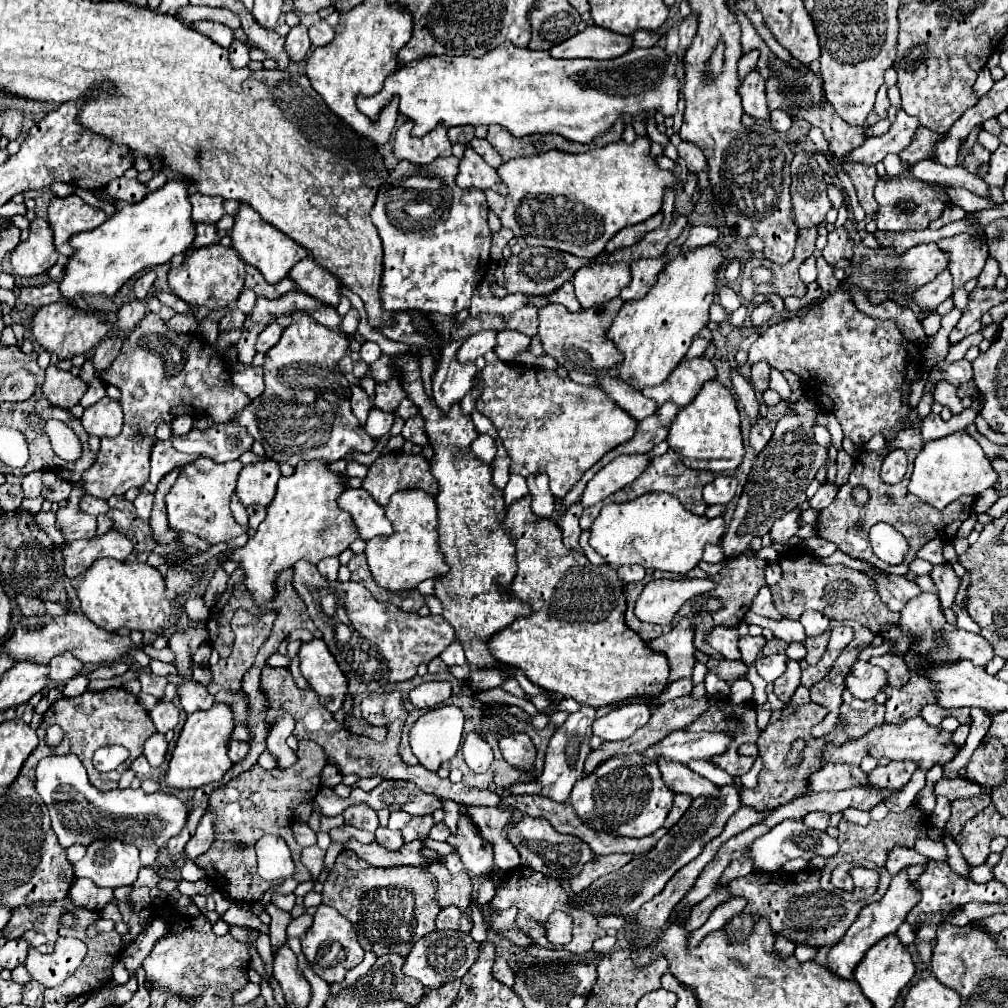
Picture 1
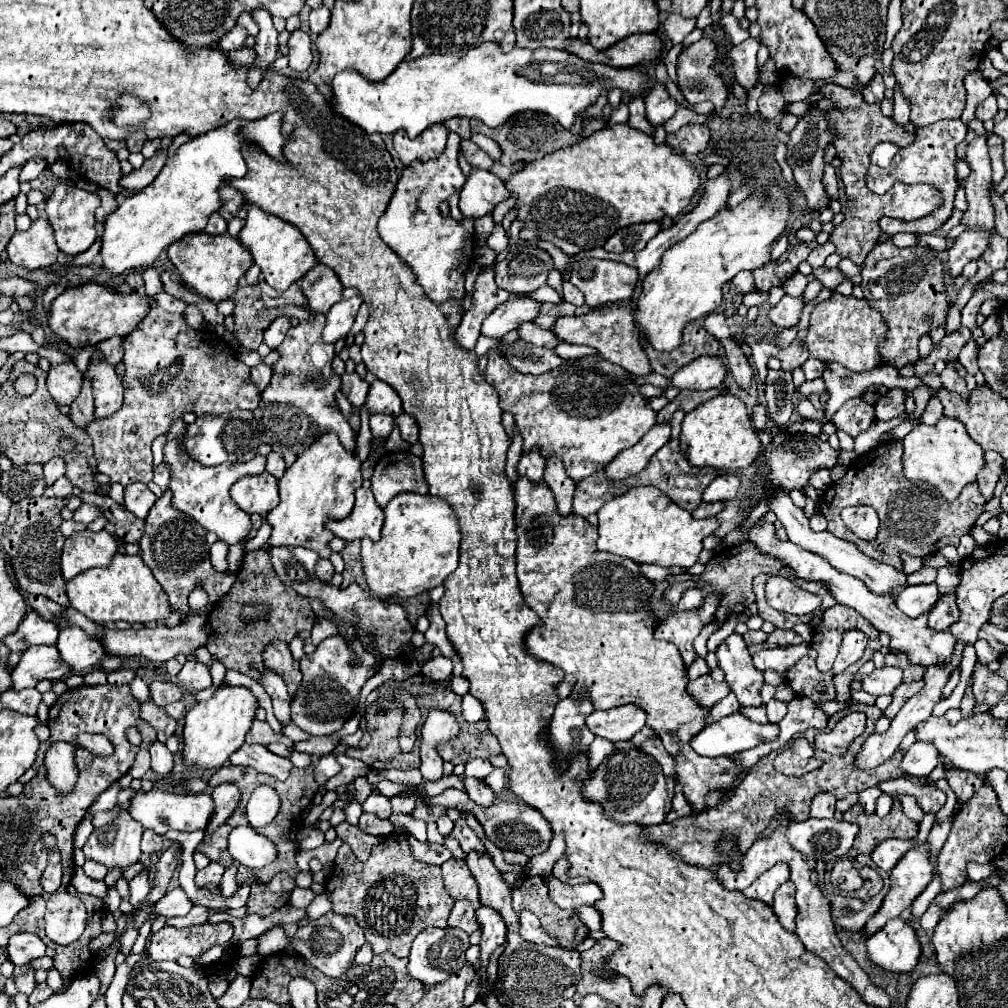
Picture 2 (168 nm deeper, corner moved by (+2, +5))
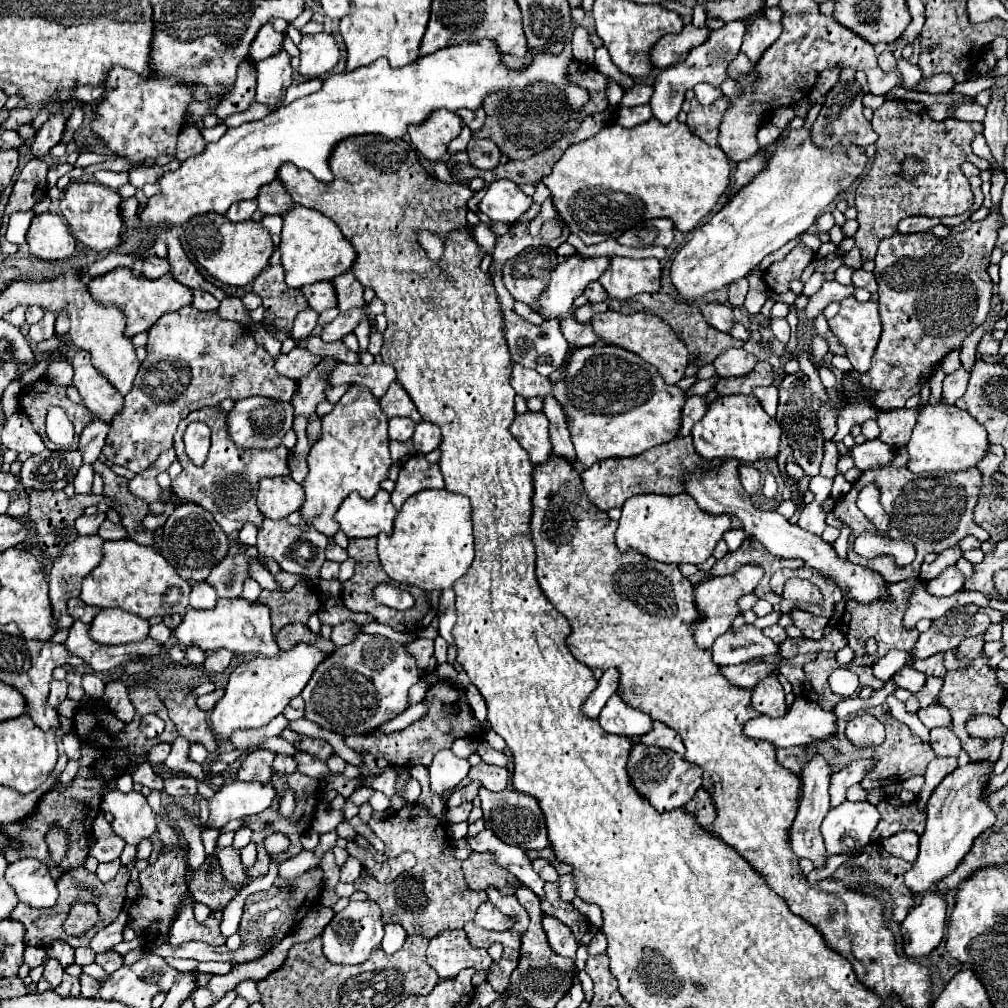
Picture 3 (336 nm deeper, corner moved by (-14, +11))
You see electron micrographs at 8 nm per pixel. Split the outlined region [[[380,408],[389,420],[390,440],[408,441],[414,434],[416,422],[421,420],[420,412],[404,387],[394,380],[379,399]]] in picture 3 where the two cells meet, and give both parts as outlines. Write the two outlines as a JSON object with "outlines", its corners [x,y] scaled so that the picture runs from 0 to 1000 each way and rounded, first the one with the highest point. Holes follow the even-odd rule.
{"outlines":[[[[391,377],[391,379],[386,382],[383,391],[377,394],[376,400],[382,415],[385,415],[385,417],[392,414],[404,414],[412,419],[418,417],[415,405],[413,405],[413,402],[407,392],[402,388],[401,384],[395,380],[395,377]]],[[[392,414],[386,417],[385,432],[387,437],[405,438],[411,431],[413,419],[404,414]]]]}

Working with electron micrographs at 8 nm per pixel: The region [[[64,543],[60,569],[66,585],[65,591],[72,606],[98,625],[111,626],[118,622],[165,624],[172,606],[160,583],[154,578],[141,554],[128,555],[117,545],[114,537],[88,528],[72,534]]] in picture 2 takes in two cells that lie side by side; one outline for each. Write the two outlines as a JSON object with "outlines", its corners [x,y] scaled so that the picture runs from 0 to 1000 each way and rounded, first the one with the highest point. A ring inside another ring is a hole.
{"outlines":[[[[87,524],[71,530],[63,539],[60,553],[60,564],[64,577],[87,564],[106,563],[115,548],[120,546],[113,533],[101,527]]],[[[122,546],[115,548],[109,561],[87,564],[69,574],[64,580],[68,601],[97,620],[110,621],[117,617],[164,619],[170,610],[171,601],[159,578],[153,573],[140,550],[127,551]]]]}

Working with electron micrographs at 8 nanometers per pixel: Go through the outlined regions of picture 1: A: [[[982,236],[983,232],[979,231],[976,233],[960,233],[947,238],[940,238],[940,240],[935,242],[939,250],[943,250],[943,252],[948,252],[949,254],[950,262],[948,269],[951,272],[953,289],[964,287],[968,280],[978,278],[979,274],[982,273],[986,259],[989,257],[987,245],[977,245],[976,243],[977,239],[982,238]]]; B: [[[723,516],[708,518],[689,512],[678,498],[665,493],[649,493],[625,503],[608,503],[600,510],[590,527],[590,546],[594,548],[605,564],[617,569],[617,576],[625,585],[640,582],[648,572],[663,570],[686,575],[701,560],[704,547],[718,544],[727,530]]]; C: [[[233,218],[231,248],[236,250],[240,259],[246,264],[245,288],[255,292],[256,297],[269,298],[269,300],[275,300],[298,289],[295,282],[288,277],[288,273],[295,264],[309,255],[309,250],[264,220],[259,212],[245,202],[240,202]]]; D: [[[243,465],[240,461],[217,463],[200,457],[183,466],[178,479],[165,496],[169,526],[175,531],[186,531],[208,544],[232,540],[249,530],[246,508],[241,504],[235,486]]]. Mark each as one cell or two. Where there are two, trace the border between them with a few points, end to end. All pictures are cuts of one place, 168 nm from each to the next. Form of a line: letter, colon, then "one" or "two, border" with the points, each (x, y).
A: one
B: two, border (616, 568), (625, 564), (639, 564), (647, 572)
C: two, border (246, 264), (250, 263), (253, 265), (270, 284), (274, 284), (283, 277), (287, 277)
D: two, border (234, 489), (229, 496), (229, 507), (233, 517), (241, 525), (247, 527)

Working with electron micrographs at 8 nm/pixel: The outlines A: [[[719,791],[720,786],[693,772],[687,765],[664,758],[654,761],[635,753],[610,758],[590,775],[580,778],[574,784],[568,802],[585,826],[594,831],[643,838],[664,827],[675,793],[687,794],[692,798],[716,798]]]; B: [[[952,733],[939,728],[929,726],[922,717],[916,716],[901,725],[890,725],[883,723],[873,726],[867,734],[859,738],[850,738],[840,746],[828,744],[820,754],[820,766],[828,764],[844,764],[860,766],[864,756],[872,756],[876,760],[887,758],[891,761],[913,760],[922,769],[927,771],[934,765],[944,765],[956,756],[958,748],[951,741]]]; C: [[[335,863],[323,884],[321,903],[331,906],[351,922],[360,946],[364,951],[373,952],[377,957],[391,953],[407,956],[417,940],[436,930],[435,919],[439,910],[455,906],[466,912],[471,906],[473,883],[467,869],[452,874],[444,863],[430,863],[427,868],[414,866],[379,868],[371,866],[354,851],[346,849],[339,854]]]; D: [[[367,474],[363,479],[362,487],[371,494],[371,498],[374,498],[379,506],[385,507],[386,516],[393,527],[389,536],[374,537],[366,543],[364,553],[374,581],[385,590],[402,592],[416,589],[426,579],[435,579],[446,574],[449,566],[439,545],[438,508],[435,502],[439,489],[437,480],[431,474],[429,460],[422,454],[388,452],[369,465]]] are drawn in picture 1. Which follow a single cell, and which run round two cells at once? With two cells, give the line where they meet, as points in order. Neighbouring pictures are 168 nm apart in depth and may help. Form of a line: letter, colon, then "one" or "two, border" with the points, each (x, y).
A: two, border (657, 761), (663, 783), (674, 793)
B: one
C: two, border (427, 868), (427, 871), (436, 883), (434, 896), (440, 909)
D: two, border (434, 499), (422, 489), (407, 488), (398, 490), (384, 506)

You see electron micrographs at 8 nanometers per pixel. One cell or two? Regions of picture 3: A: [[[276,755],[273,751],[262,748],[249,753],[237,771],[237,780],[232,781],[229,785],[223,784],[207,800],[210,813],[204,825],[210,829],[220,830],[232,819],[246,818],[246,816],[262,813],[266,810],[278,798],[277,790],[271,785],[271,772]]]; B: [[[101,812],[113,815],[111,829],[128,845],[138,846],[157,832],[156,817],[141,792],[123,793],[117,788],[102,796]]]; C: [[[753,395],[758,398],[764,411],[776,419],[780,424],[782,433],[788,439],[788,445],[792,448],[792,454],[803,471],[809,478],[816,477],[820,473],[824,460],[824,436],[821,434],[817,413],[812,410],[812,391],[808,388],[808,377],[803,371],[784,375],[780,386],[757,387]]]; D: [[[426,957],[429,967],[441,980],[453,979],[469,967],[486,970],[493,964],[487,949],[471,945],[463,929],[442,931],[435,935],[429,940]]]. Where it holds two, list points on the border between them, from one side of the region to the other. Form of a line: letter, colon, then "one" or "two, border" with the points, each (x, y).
A: two, border (237, 780), (261, 783), (270, 780)
B: one
C: two, border (778, 388), (777, 403), (775, 418)
D: one

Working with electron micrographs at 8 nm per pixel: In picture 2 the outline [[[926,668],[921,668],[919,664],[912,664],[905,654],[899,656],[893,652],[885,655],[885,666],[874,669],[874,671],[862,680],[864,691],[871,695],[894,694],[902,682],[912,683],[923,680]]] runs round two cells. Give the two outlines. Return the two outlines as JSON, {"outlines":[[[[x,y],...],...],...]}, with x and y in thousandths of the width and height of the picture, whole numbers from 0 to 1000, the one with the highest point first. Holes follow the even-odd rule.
{"outlines":[[[[886,647],[878,650],[878,661],[891,662],[896,667],[896,677],[905,678],[916,675],[919,663],[914,663],[912,659],[905,659],[898,649],[892,651]]],[[[877,661],[867,664],[867,666],[854,676],[857,686],[864,689],[883,689],[887,688],[896,677],[896,667],[891,662]]]]}

